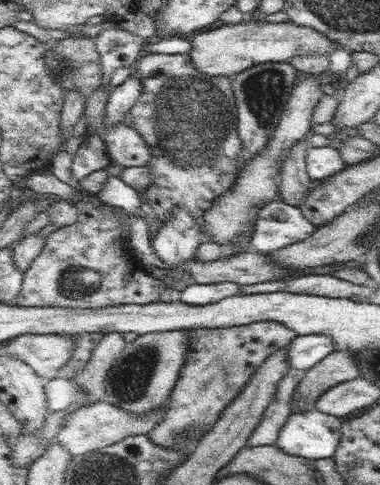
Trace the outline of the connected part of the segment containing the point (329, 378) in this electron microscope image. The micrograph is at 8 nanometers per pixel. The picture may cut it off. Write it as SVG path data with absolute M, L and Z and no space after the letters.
M333 351L323 360L317 362L315 366L307 369L303 379L298 382L294 398L292 399L291 413L302 413L313 407L316 401L329 388L340 384L341 382L351 381L361 375L359 365L355 361L355 355L351 351Z

